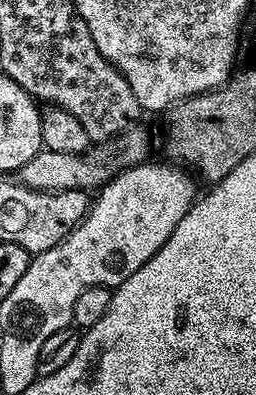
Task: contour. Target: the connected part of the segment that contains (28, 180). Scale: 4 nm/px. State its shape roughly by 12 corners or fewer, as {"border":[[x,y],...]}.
{"border":[[130,127],[87,153],[42,148],[19,181],[44,193],[97,191],[146,164],[149,133]]}

